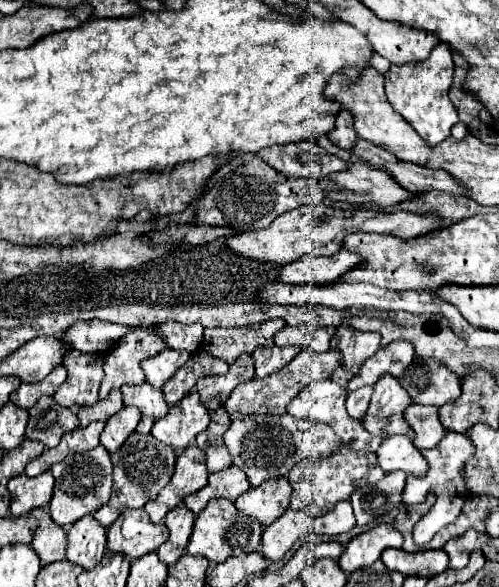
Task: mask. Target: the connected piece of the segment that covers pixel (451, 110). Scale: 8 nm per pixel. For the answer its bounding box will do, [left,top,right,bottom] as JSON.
[385,43,459,147]

